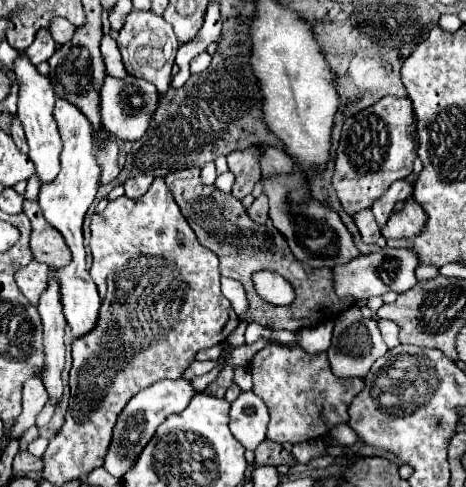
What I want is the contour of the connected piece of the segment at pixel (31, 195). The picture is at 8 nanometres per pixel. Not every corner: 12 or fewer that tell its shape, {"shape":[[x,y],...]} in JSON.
{"shape":[[35,173],[27,181],[24,197],[38,201],[40,180]]}

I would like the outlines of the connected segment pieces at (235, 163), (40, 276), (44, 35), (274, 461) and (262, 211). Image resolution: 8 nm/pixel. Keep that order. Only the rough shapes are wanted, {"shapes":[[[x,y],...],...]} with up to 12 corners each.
{"shapes":[[[255,146],[227,156],[235,174],[231,194],[237,200],[251,194],[261,178]],[[33,260],[15,272],[15,282],[37,304],[47,288],[47,264]],[[39,30],[31,48],[25,50],[37,66],[47,62],[57,44],[49,30]],[[261,442],[253,466],[295,466],[293,454],[275,442]],[[267,196],[255,198],[247,214],[257,224],[265,224],[269,218]]]}

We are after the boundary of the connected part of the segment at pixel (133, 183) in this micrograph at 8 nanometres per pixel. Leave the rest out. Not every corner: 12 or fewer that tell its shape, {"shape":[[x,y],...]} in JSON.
{"shape":[[137,176],[123,182],[125,196],[139,198],[153,182],[151,176]]}

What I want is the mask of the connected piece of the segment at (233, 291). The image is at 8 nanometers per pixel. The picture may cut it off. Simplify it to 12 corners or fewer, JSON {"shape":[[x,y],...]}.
{"shape":[[221,278],[223,294],[239,316],[247,312],[241,282]]}

